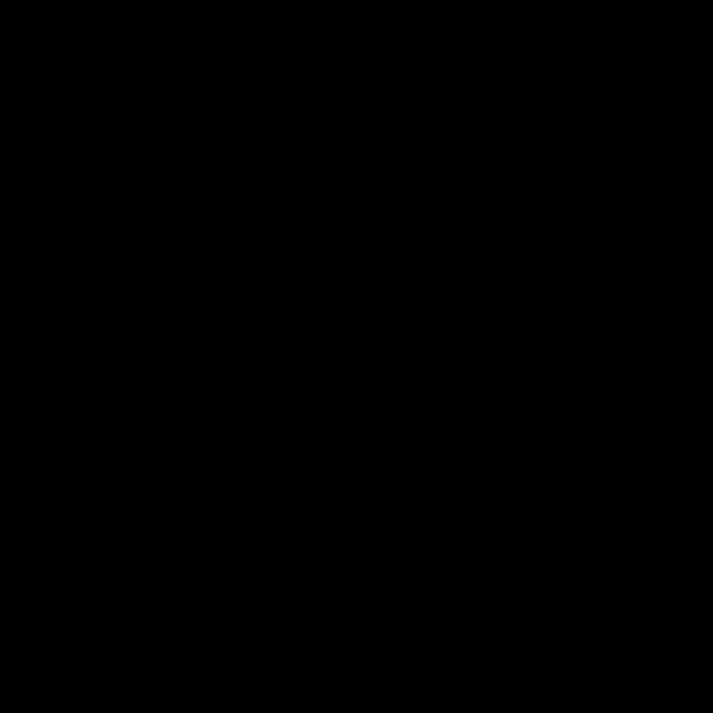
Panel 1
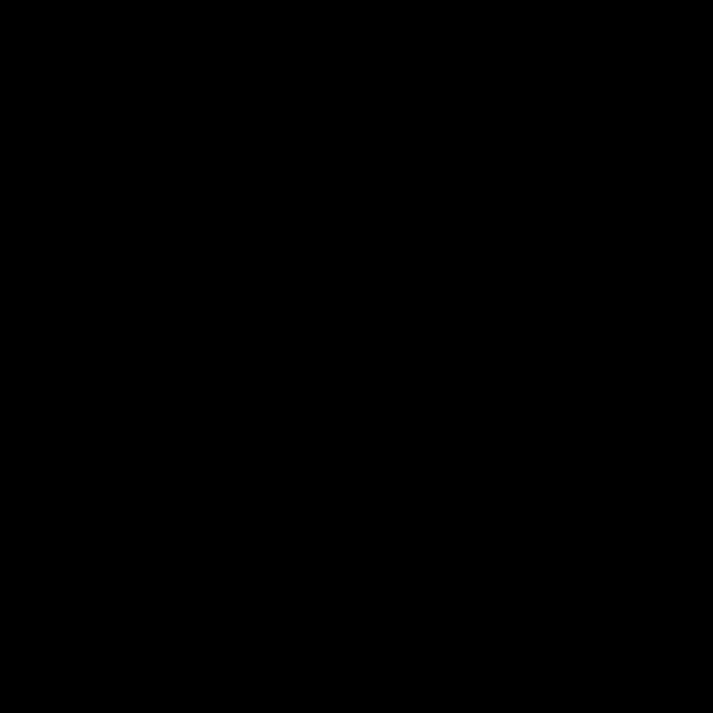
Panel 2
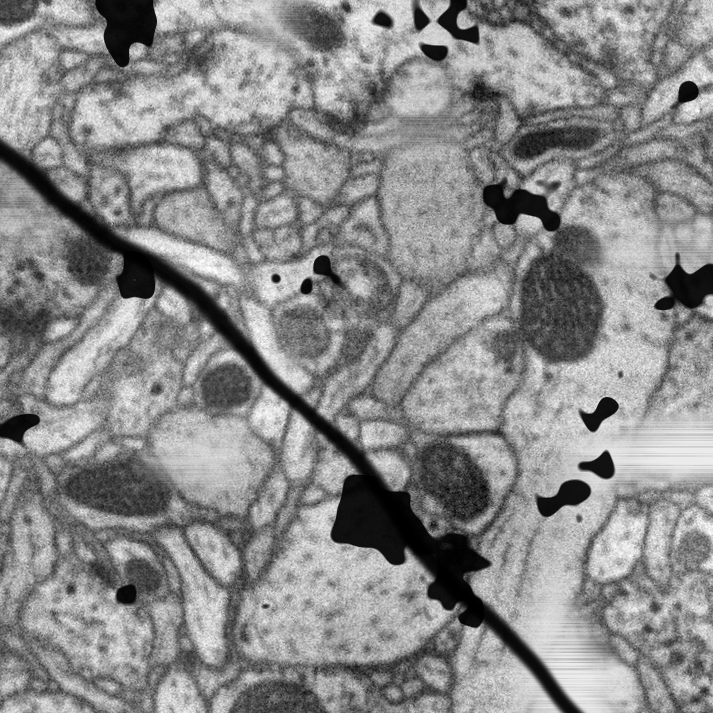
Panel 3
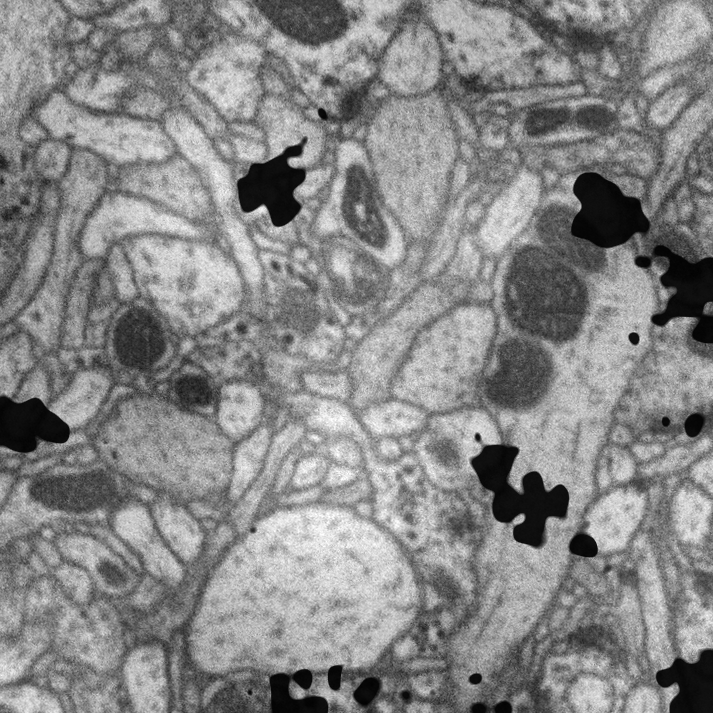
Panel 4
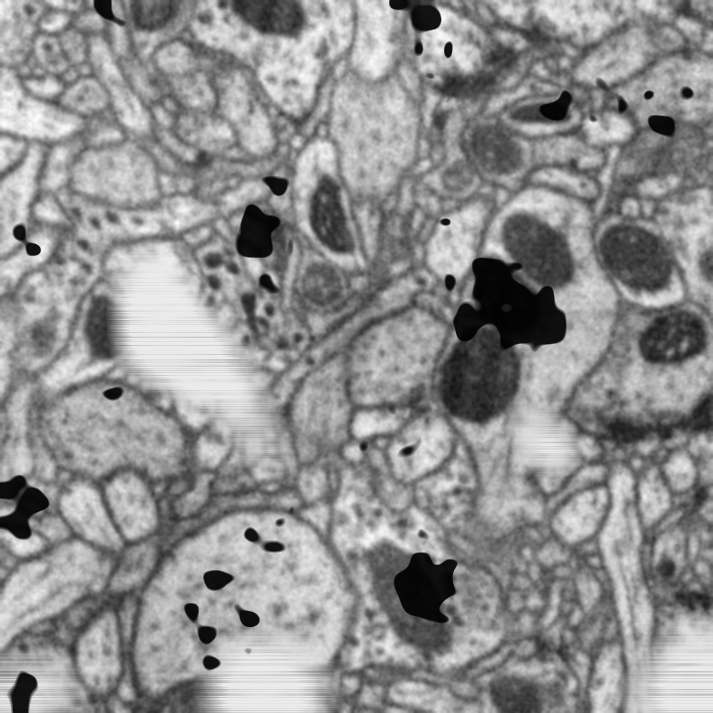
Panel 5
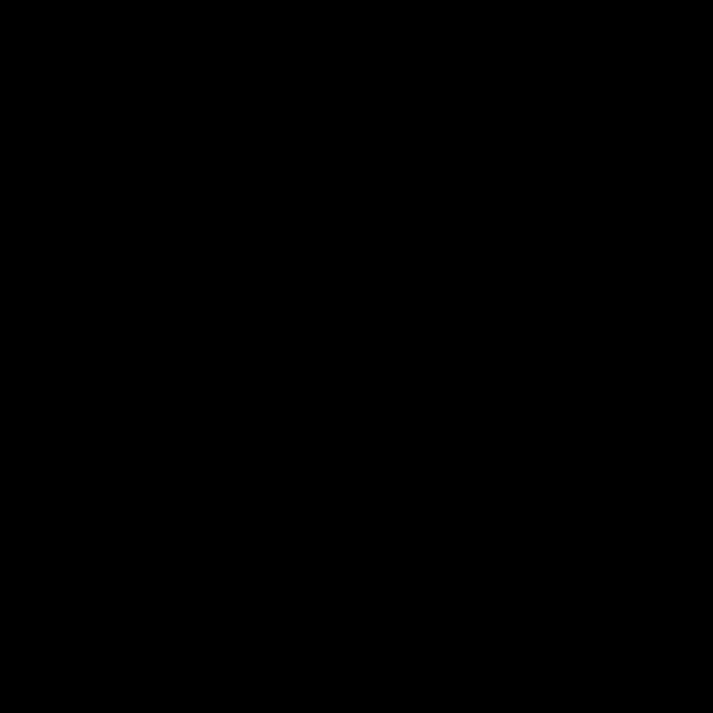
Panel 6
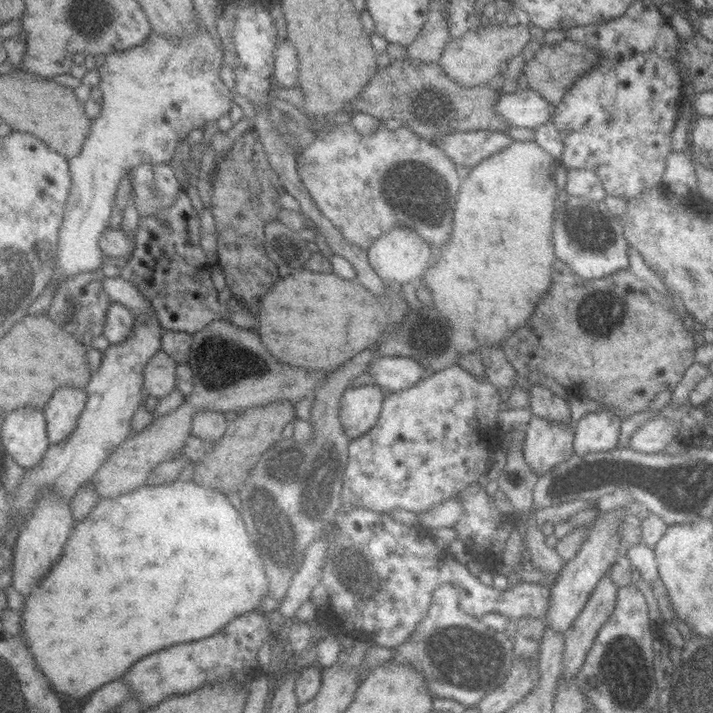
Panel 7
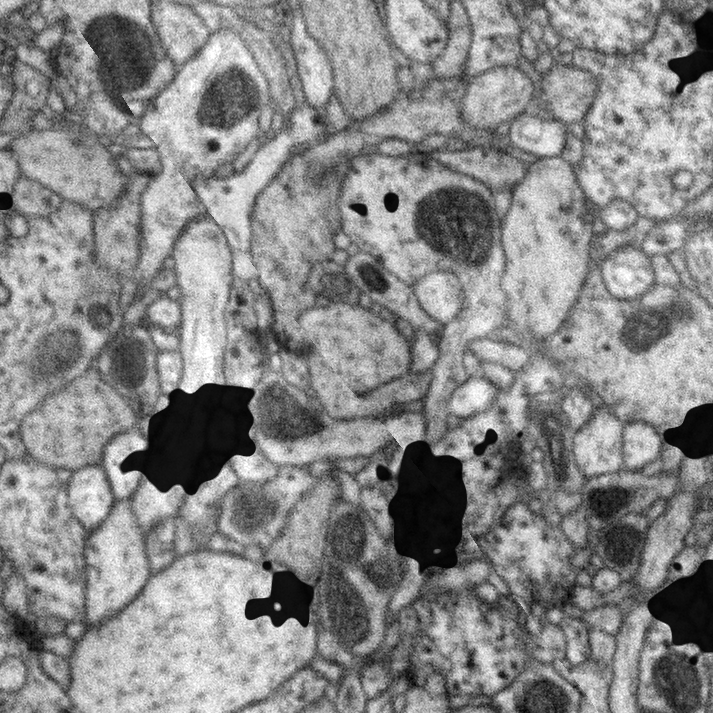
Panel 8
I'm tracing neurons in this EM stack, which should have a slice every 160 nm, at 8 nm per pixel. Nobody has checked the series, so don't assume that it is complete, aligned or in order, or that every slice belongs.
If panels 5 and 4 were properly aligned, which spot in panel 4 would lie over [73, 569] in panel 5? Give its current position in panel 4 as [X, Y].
[114, 574]

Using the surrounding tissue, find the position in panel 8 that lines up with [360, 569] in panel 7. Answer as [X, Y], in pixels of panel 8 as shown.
[428, 620]

